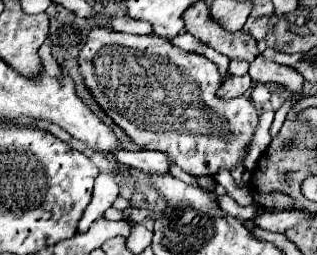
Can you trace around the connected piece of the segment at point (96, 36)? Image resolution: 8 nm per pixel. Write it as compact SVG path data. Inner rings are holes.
M93 29L87 37L87 43L83 45L81 53L79 53L79 67L81 67L81 75L85 77L85 85L91 89L93 97L97 99L97 103L103 107L103 111L143 149L153 149L153 151L163 151L167 153L183 171L187 171L189 175L195 177L209 177L215 175L219 169L227 169L233 171L235 167L243 165L249 143L253 139L253 133L259 125L259 113L253 107L251 99L247 99L245 95L235 97L235 99L221 99L217 97L217 89L221 87L221 77L219 77L219 69L213 61L209 61L205 55L197 55L197 53L185 53L179 47L171 45L167 39L157 37L157 35L129 35L129 33L117 33L113 29Z

